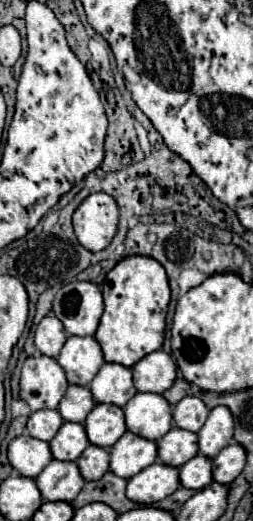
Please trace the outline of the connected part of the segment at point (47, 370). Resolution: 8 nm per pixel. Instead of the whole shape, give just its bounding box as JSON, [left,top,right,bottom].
[19,356,69,410]

